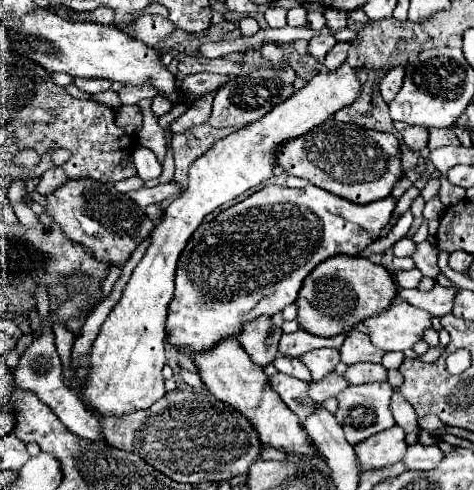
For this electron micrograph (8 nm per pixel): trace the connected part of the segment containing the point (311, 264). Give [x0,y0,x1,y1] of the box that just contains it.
[167,185,397,355]

